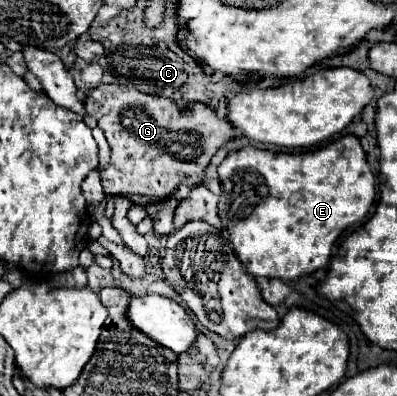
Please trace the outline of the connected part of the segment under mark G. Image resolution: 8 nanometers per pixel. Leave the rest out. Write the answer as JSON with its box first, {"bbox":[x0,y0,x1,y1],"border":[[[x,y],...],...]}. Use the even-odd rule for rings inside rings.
{"bbox":[85,86,235,202],"border":[[[97,86],[87,94],[85,108],[97,120],[111,148],[109,164],[101,172],[105,194],[125,196],[137,202],[139,198],[161,202],[179,184],[201,184],[209,160],[223,144],[235,138],[235,128],[229,120],[219,118],[205,104],[193,104],[189,110],[181,110],[169,98],[147,96],[125,86]]]}

